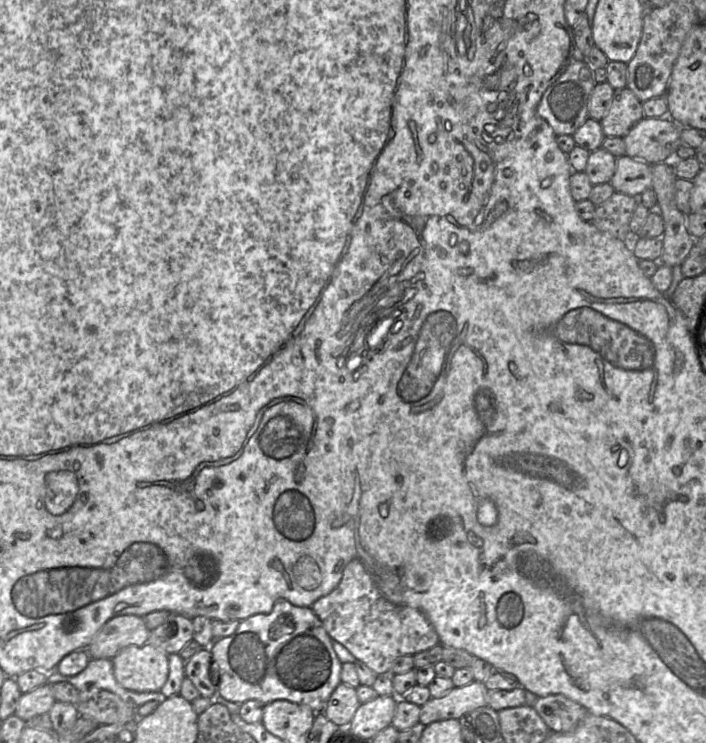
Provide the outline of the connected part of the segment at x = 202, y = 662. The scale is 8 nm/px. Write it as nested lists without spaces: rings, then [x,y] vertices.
[[[203,648],[185,662],[185,675],[192,681],[202,696],[215,698],[217,685],[210,677],[212,654],[209,648]]]

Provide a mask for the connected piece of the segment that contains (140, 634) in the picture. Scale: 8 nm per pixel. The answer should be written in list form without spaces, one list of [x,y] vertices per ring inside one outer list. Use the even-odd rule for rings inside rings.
[[[115,616],[97,632],[86,651],[91,659],[112,659],[125,647],[146,644],[150,633],[141,616]]]

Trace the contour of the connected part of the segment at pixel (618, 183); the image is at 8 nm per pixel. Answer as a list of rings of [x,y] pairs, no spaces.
[[[628,155],[618,157],[610,183],[616,192],[639,197],[644,190],[652,187],[652,165]]]

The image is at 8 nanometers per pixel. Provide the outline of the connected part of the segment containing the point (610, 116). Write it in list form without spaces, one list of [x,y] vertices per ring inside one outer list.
[[[625,86],[615,89],[611,106],[600,122],[606,136],[625,137],[644,117],[643,102]]]

